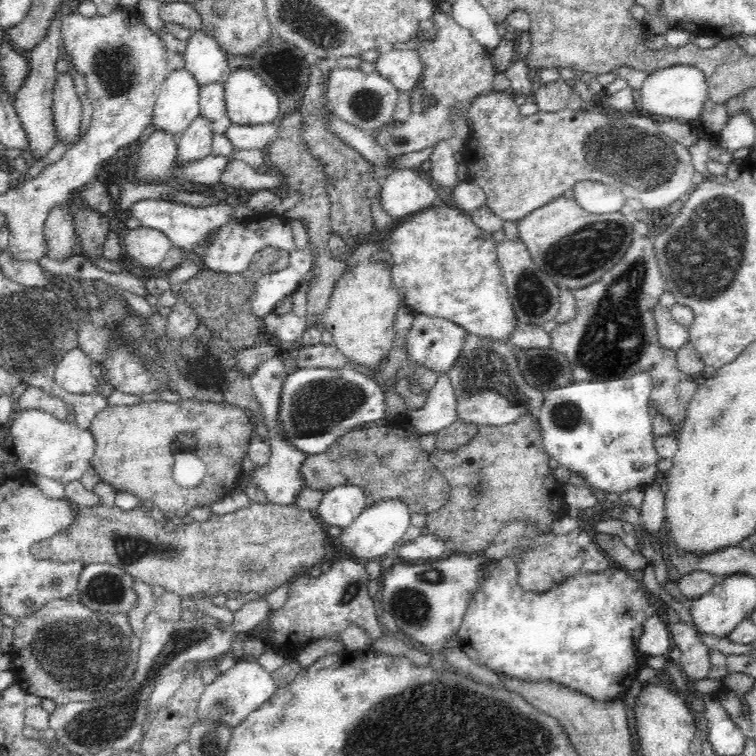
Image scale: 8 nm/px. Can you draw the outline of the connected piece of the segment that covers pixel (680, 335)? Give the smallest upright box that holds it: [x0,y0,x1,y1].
[653,303,690,351]

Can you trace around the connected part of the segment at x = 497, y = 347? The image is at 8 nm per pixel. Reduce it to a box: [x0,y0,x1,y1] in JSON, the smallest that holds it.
[447,334,544,426]

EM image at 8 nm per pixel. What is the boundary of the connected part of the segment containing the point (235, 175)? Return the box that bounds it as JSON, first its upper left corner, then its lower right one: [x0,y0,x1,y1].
[219,155,286,193]

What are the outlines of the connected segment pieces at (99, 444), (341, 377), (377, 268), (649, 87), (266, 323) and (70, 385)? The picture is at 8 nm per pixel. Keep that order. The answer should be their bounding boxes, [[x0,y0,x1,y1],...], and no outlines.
[[88,400,254,520],[279,366,386,456],[322,242,403,374],[640,66,709,122],[261,300,306,346],[54,348,101,395]]

